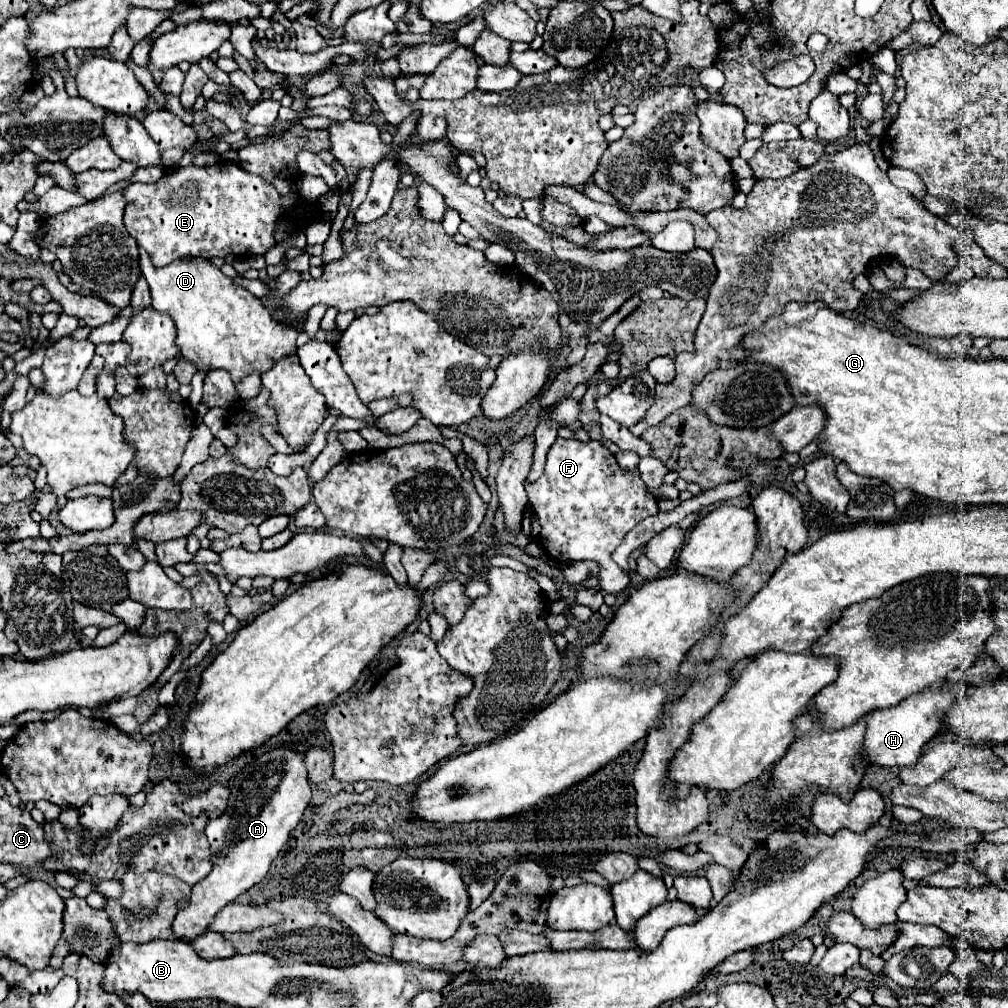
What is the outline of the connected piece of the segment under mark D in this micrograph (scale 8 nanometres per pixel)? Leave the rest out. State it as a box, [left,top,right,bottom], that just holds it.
[139,249,297,383]

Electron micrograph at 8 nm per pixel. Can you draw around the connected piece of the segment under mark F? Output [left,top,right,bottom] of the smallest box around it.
[527,437,659,593]

